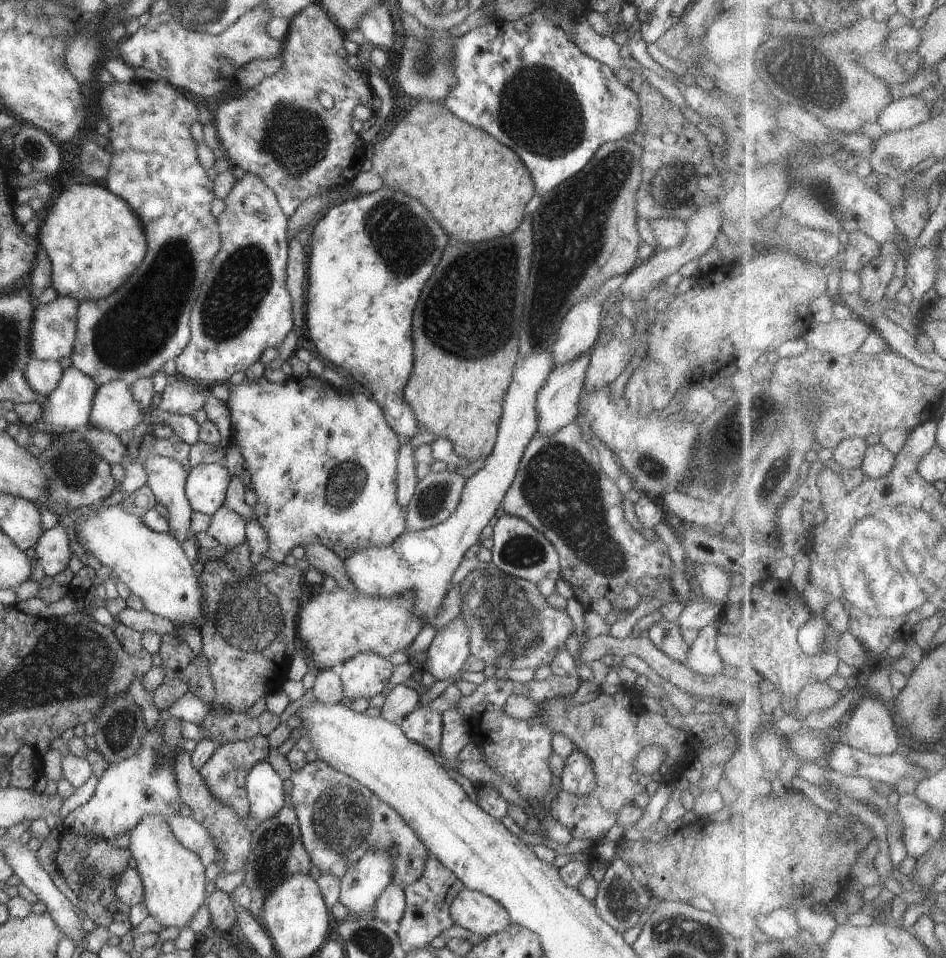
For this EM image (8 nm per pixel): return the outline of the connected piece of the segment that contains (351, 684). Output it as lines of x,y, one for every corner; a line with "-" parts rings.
365,652
341,662
336,666
336,670
341,676
344,698
354,701
358,698
373,698
383,694
382,691
390,682
394,666
389,658

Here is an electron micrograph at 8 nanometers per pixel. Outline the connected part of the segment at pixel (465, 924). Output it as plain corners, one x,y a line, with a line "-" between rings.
462,889
449,905
452,922
481,936
504,932
513,924
506,908
482,892

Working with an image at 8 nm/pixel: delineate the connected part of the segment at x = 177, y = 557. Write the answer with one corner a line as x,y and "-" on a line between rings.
120,504
101,506
82,506
78,508
82,515
76,520
74,534
76,543
86,554
91,554
102,564
112,570
113,576
119,578
122,583
130,588
132,594
140,596
145,605
145,609
157,614
166,620
170,620
176,627
191,625
200,627
202,622
202,590
198,584
198,576
192,570
193,563
187,557
184,545
181,545
176,538
172,538
168,533
158,533
148,528
138,514
126,512

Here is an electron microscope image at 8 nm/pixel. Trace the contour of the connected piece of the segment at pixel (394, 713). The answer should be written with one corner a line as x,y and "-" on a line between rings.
399,684
385,695
381,717
388,722
397,723
398,718
406,718
420,702
418,691
408,685

